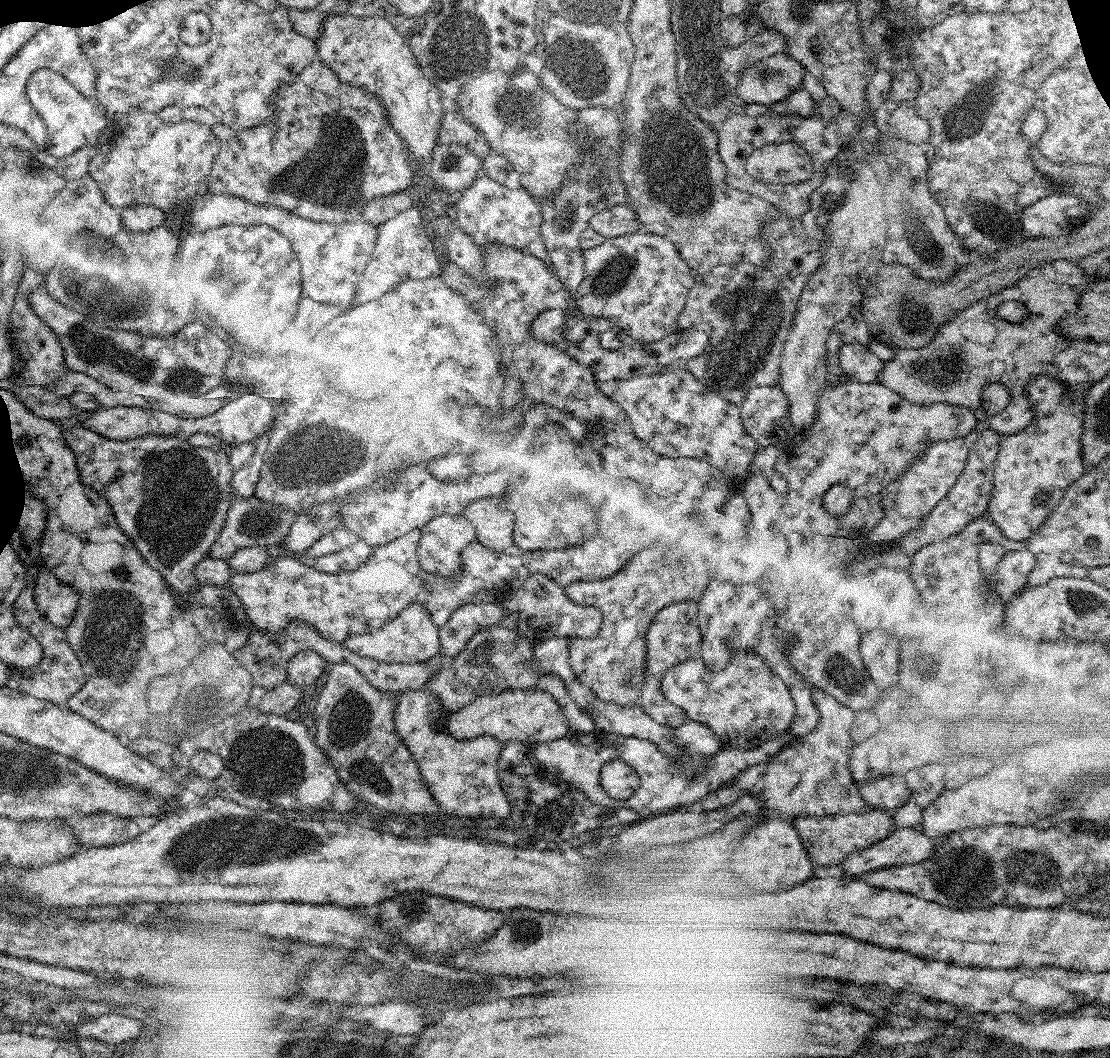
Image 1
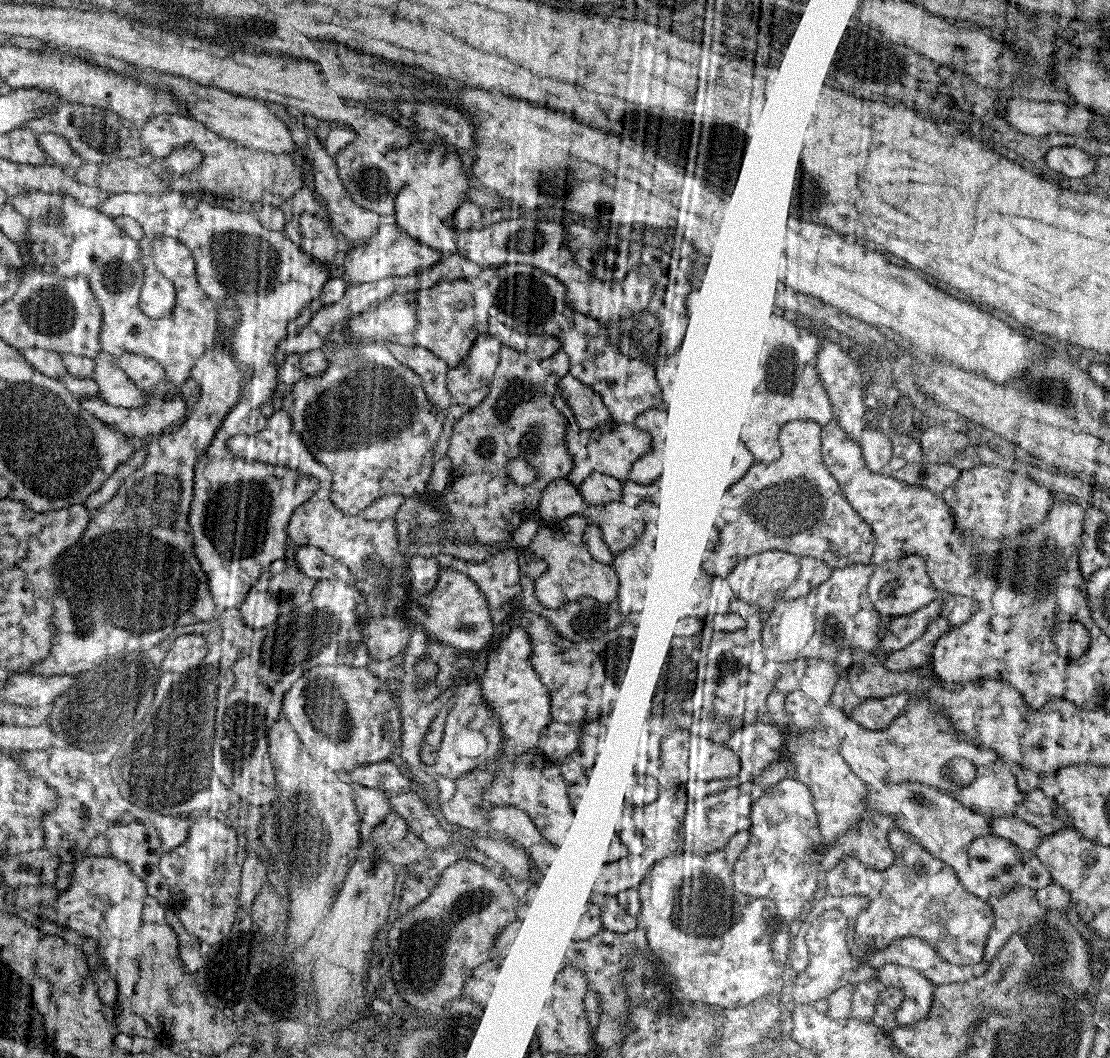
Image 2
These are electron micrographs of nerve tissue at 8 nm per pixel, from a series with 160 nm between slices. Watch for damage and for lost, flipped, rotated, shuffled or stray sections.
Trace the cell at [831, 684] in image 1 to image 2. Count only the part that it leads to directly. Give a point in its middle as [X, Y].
[367, 419]

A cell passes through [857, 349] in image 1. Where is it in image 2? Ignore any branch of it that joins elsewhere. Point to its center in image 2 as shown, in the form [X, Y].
[187, 652]

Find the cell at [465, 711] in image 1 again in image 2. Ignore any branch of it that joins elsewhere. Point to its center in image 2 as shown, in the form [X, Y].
[518, 418]

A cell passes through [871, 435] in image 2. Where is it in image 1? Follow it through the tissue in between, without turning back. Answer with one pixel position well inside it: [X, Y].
[303, 669]

